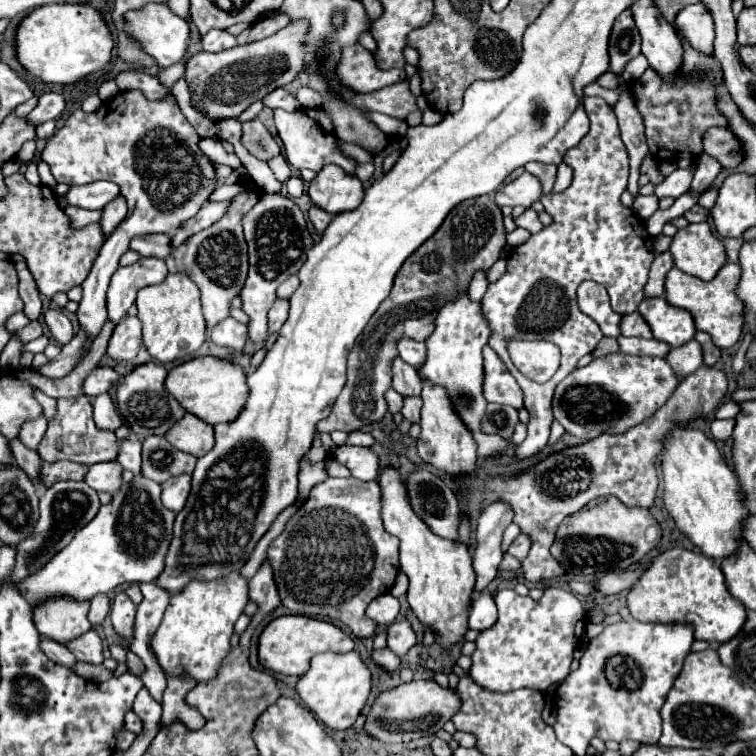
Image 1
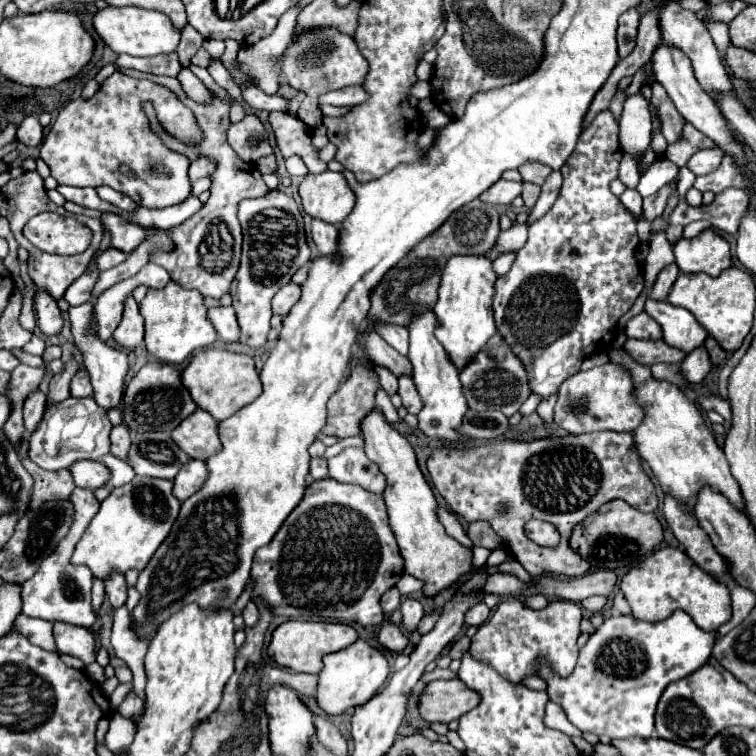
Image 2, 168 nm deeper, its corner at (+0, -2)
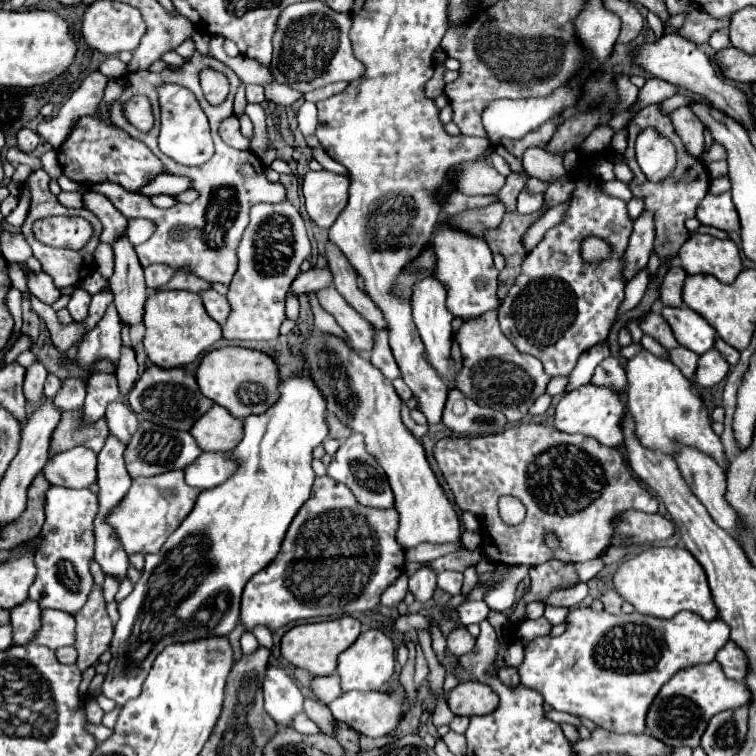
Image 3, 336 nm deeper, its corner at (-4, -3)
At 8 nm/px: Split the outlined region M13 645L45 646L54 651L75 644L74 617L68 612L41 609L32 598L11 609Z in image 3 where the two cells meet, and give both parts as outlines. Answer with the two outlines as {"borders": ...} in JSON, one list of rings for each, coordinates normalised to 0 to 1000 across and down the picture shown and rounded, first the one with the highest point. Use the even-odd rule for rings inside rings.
{"borders":[[[[42,791],[15,806],[13,824],[17,829],[17,853],[38,853],[54,828],[54,804]]],[[[54,806],[54,828],[40,852],[60,854],[71,861],[99,852],[98,816],[90,810]]]]}

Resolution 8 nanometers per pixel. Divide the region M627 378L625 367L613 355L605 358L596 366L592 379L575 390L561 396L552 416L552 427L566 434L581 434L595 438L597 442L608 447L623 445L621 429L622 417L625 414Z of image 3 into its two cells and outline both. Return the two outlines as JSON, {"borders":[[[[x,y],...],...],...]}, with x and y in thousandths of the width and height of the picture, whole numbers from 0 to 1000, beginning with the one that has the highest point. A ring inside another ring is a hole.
{"borders":[[[[811,470],[800,474],[788,484],[783,501],[778,504],[788,511],[806,513],[821,526],[828,526],[829,500],[827,485]]],[[[776,505],[761,516],[749,519],[742,528],[729,548],[733,549],[733,558],[729,557],[731,566],[749,574],[769,574],[787,579],[790,585],[804,591],[824,589],[821,560],[829,536],[828,529],[815,519]]]]}

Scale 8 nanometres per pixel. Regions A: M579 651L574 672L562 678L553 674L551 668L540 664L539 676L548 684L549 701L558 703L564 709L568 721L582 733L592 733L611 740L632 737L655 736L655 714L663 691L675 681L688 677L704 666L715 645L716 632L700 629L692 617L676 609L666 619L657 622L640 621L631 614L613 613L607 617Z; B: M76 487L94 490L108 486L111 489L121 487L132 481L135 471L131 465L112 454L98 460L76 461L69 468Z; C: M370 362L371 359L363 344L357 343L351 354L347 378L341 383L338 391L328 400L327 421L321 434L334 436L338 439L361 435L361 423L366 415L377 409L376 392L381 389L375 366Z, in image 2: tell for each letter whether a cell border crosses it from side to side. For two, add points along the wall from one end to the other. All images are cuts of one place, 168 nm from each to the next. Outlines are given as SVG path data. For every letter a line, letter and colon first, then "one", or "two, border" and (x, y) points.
A: one
B: two, border (100, 460), (108, 470), (107, 484)
C: one

